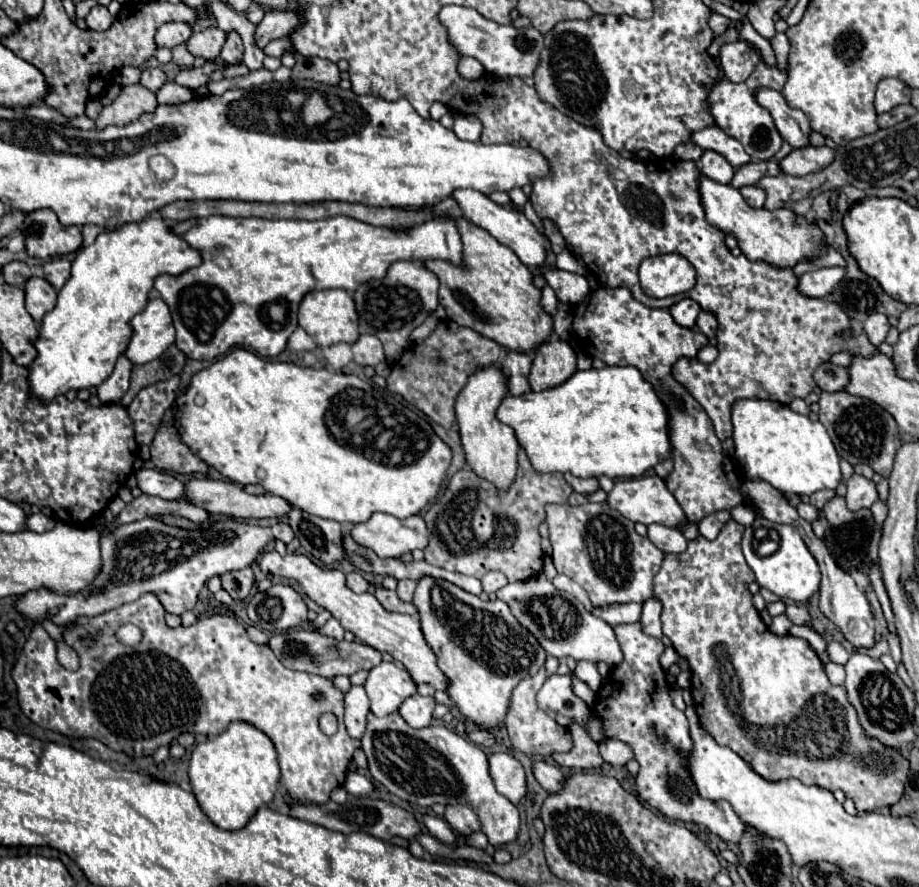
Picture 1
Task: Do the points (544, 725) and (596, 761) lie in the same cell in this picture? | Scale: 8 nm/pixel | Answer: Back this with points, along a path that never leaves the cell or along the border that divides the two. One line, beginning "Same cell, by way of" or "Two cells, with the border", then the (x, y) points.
Two cells, with the border (551, 760), (554, 754), (567, 753), (567, 751), (571, 751), (571, 749), (573, 748), (572, 735), (570, 734), (568, 728)

